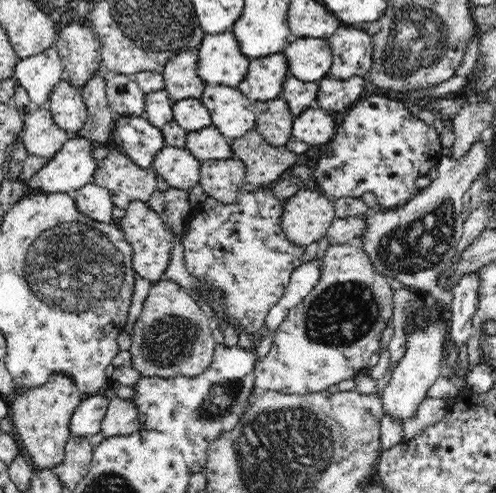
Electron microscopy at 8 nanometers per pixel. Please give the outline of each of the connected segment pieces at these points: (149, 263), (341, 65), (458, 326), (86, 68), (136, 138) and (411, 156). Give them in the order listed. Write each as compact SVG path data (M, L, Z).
M132 201L130 207L126 209L123 218L117 221L117 226L122 230L123 236L132 245L132 264L134 272L142 278L147 278L156 283L166 274L169 262L172 260L172 231L163 221L163 217L158 215L147 204L147 201Z
M358 26L338 27L327 43L332 51L329 76L349 80L369 73L373 65L373 40Z
M479 273L464 274L458 284L450 290L453 294L449 338L459 348L473 336L472 319L479 302Z
M70 24L60 30L55 39L55 47L64 65L63 81L69 81L74 87L81 89L94 74L101 71L101 44L91 26L85 24Z
M117 116L111 132L111 145L124 152L134 163L142 168L152 167L155 157L165 147L161 128L154 127L142 116Z
M381 94L371 95L368 96L368 98L362 98L356 105L351 106L351 108L347 112L346 118L342 120L342 124L340 124L340 126L338 126L338 128L336 129L336 132L334 132L334 139L330 142L330 144L328 144L328 146L334 149L332 156L326 156L323 150L321 157L314 165L314 168L312 168L313 176L311 177L311 180L313 182L313 188L316 190L316 192L321 192L324 197L330 199L330 201L332 202L336 202L337 204L338 201L340 201L344 197L351 196L352 198L360 198L362 194L364 194L364 192L373 192L377 199L376 208L381 210L390 210L402 207L403 204L406 204L406 202L408 202L408 200L410 200L412 197L415 197L420 191L416 187L416 185L414 185L416 184L416 180L418 180L420 176L427 176L426 174L428 174L430 170L434 169L437 164L444 159L444 147L441 144L439 135L435 131L435 129L433 127L428 127L418 117L411 117L408 108L409 106L406 106L402 102L394 101L391 96L385 98Z

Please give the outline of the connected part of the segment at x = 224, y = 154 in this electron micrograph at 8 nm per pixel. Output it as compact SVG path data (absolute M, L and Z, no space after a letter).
M212 125L189 132L185 142L185 149L194 154L199 161L234 158L230 141L222 136L218 128Z

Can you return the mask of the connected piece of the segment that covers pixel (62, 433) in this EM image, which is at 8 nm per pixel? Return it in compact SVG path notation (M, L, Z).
M50 374L48 382L38 388L27 388L26 392L14 394L14 398L8 402L13 431L18 432L17 436L22 440L22 446L32 457L37 470L62 464L65 444L71 437L68 426L74 410L84 397L70 377L65 374Z

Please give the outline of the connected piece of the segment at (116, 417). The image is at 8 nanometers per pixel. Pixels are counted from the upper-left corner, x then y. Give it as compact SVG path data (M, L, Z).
M114 397L108 402L108 410L104 414L100 432L104 438L111 436L128 436L139 431L138 407L130 399Z

